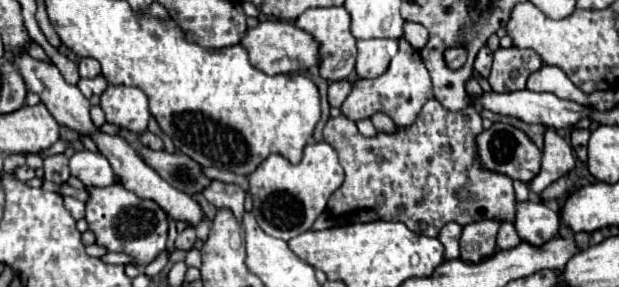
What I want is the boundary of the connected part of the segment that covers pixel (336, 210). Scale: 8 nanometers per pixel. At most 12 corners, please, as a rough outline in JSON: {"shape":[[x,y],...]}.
{"shape":[[430,99],[368,139],[340,115],[338,217],[370,209],[438,237],[514,223],[512,179],[482,171],[480,115]]}

